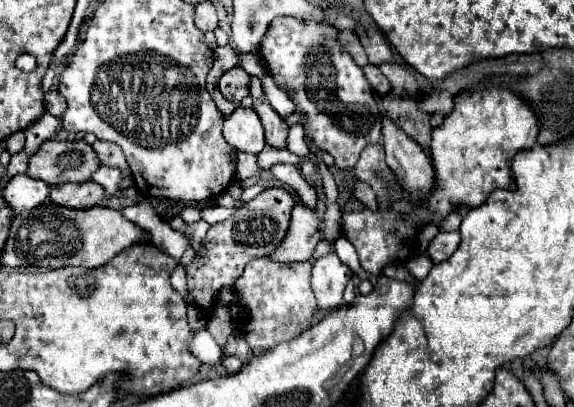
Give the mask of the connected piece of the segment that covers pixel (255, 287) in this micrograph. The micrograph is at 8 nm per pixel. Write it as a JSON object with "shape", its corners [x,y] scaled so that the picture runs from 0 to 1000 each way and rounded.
{"shape":[[[444,634],[430,649],[427,668],[409,693],[409,717],[430,747],[427,757],[434,781],[423,801],[423,830],[430,835],[434,855],[472,860],[490,840],[517,830],[542,801],[552,742],[538,683],[542,683],[542,644],[486,649],[469,634]]]}

